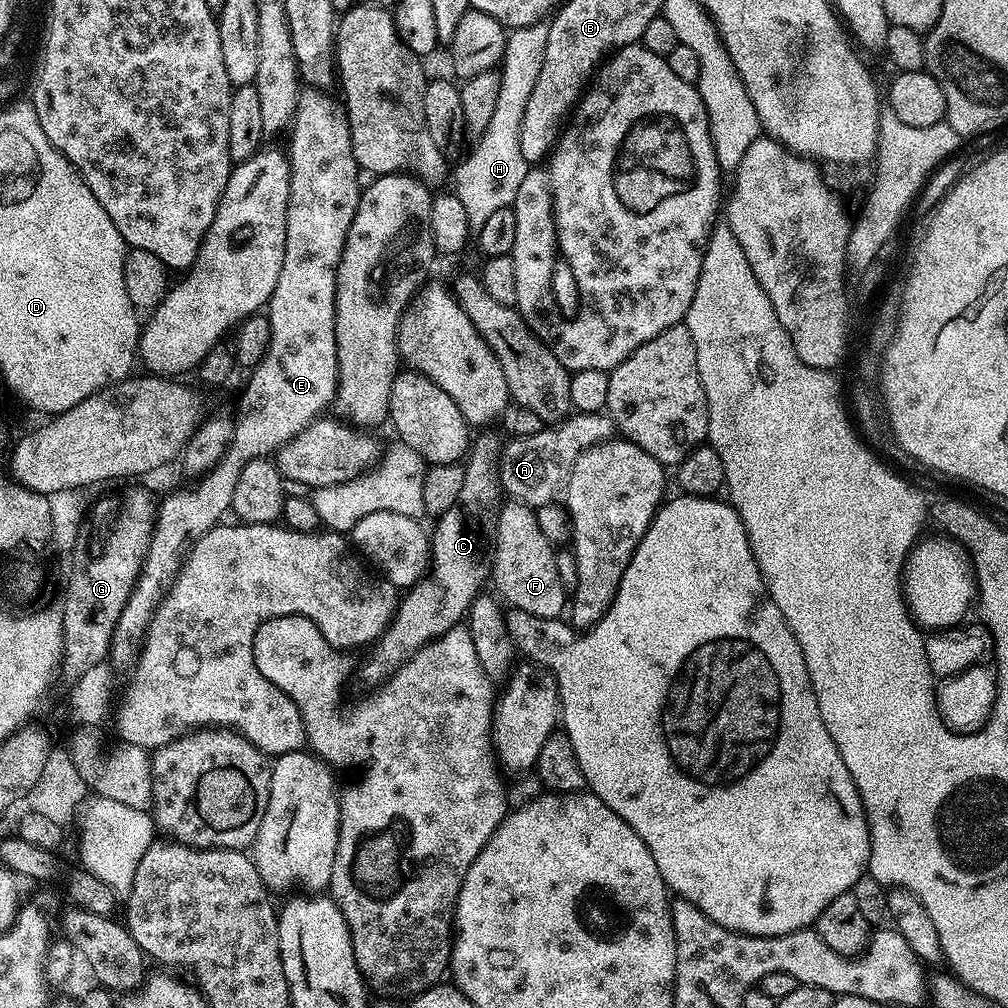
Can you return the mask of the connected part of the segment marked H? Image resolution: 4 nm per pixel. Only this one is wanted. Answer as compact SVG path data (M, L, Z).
M544 24L532 25L513 29L508 35L507 44L504 47L503 58L499 67L498 99L490 118L490 125L477 139L474 154L470 155L456 170L454 174L454 194L465 207L466 216L474 230L480 229L497 210L511 207L518 194L518 188L525 180L530 166L521 155L521 124L522 115L525 114L527 99L534 90L538 73L542 68L542 59L545 57L546 38L549 37L548 27Z

